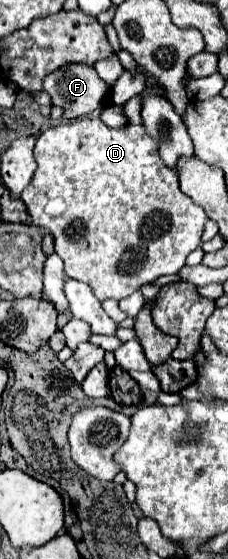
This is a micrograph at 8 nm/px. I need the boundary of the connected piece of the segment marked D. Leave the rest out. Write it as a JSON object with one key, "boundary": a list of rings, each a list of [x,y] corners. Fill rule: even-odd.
{"boundary":[[[74,119],[74,121],[68,121],[68,123],[60,123],[56,127],[50,127],[46,129],[38,139],[36,139],[36,147],[34,147],[34,157],[36,157],[36,163],[38,163],[38,169],[30,181],[30,185],[22,191],[22,201],[26,203],[28,207],[28,215],[32,217],[32,223],[34,225],[40,225],[44,229],[48,229],[52,235],[54,235],[54,245],[56,245],[56,253],[62,257],[64,261],[64,273],[76,281],[84,281],[86,285],[92,287],[94,295],[100,299],[100,301],[106,301],[106,299],[124,299],[128,297],[130,293],[134,293],[136,289],[140,289],[142,285],[162,277],[162,275],[172,275],[172,273],[178,273],[182,267],[184,267],[184,261],[188,257],[190,251],[194,251],[198,245],[200,245],[200,239],[202,239],[202,231],[204,231],[204,225],[208,221],[208,215],[206,211],[192,203],[192,199],[188,199],[188,195],[184,195],[180,191],[180,183],[176,179],[176,171],[168,169],[160,155],[158,155],[158,145],[154,139],[150,139],[144,131],[142,125],[124,125],[124,127],[118,127],[118,129],[112,129],[108,125],[104,125],[102,119]]]}

